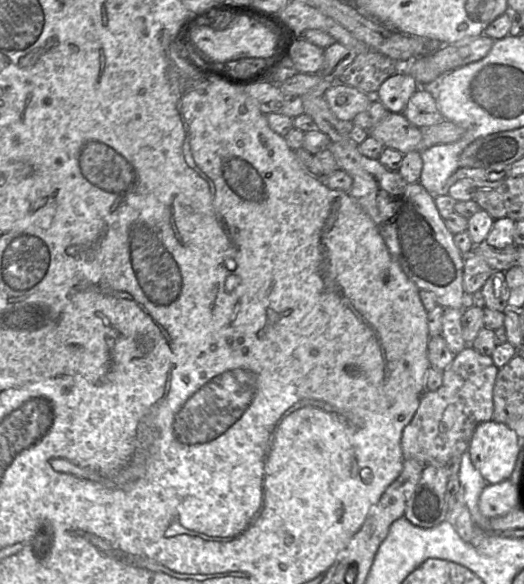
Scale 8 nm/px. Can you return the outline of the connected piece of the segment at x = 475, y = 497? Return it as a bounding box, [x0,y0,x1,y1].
[458,450,490,532]

